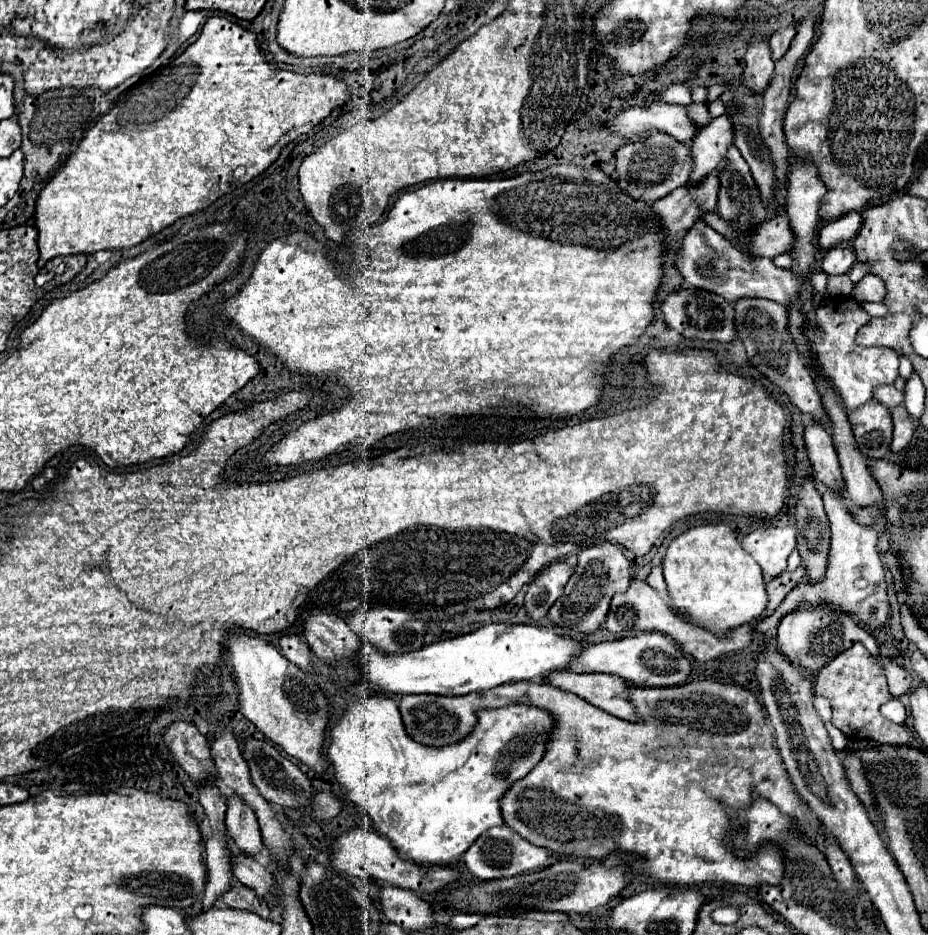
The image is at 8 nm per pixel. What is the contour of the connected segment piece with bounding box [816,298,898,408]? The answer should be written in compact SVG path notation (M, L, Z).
M834 298L826 306L820 306L816 312L818 328L822 328L822 336L818 336L818 360L838 388L844 404L848 408L858 408L872 400L872 392L880 384L894 384L898 376L898 352L890 348L864 348L856 344L856 330L864 326L870 316L862 310L862 306L852 298Z

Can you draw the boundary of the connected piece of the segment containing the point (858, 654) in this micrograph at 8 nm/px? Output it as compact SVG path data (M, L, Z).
M854 644L852 648L848 648L840 656L836 656L828 666L824 666L820 670L816 684L814 684L814 692L830 700L830 706L832 706L831 722L842 732L852 732L849 737L856 740L876 740L880 744L906 744L910 738L908 730L900 724L890 722L888 718L884 718L880 714L880 706L886 704L886 690L888 690L888 684L886 684L882 664L874 656L870 656L870 652L866 652L866 648L862 644Z

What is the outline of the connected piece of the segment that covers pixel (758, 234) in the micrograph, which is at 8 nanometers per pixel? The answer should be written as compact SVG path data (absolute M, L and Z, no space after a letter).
M784 218L766 220L748 238L750 252L754 256L774 258L778 254L790 254L790 244L794 244L794 232L790 232L790 222Z

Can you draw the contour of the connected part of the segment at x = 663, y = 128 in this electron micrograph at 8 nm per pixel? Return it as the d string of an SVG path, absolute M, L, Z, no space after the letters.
M654 102L650 106L624 110L614 120L608 120L606 126L626 140L638 140L652 128L658 128L660 132L674 136L678 142L690 142L690 136L694 136L698 130L684 106L666 102Z

